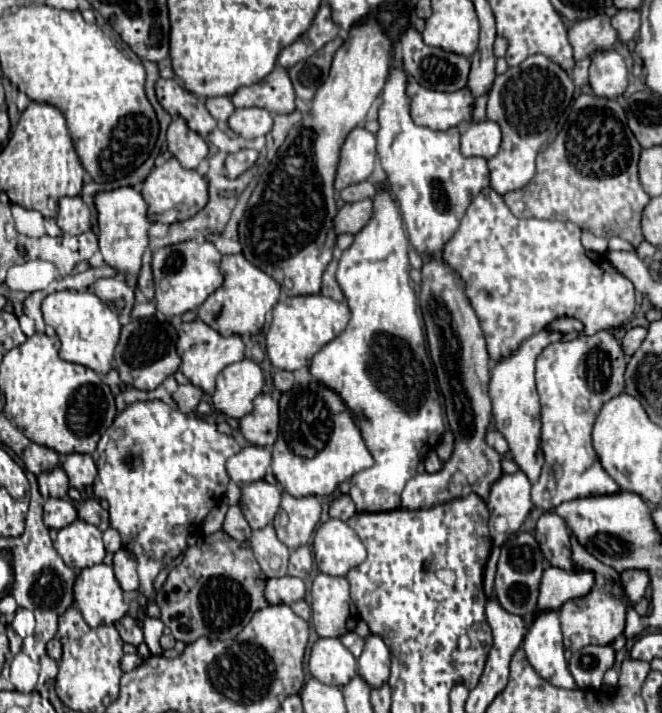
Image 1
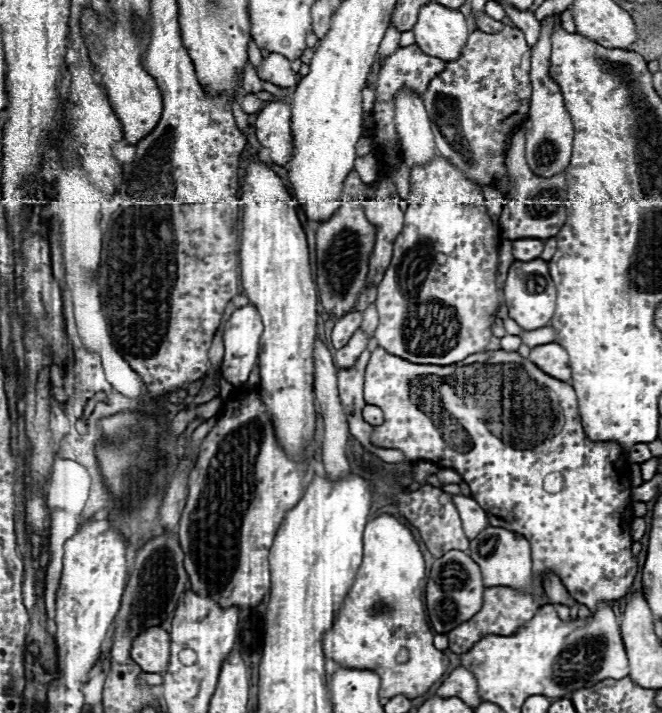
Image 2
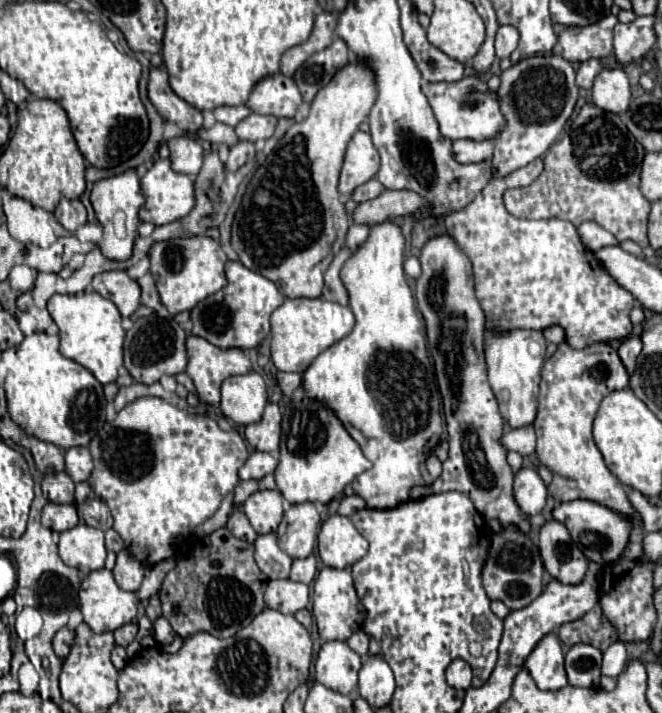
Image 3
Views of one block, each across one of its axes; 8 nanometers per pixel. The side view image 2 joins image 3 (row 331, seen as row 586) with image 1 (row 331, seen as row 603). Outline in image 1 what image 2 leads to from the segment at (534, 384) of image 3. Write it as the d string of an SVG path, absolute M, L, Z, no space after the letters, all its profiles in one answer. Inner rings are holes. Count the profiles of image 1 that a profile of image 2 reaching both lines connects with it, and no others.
M548 330L530 336L508 358L502 358L494 364L490 378L490 398L496 428L508 440L514 462L520 466L520 470L528 476L532 484L538 482L540 468L544 462L540 450L540 400L534 382L534 364L548 344L552 344L552 332Z

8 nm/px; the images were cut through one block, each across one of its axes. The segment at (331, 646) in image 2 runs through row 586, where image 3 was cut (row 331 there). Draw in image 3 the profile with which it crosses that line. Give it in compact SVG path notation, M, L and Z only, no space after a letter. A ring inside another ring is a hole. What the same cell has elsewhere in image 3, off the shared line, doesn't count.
M392 220L372 226L366 242L346 260L340 272L350 296L350 308L356 316L356 324L348 336L326 348L302 376L306 396L326 400L326 404L338 412L338 418L350 436L354 436L354 440L360 444L364 456L372 462L372 468L360 474L352 486L354 492L366 502L366 508L378 510L396 508L410 498L412 486L424 484L420 474L420 456L430 456L444 430L436 374L426 350L424 322L420 320L402 264L404 236L400 226Z

